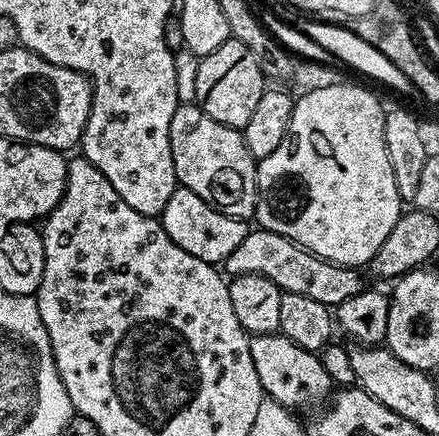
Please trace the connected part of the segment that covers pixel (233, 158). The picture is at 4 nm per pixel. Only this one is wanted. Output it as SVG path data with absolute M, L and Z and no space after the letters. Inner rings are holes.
M180 104L172 112L170 125L172 164L178 186L188 188L210 206L233 218L250 220L258 208L258 171L256 159L250 155L241 130L212 120L197 104Z

